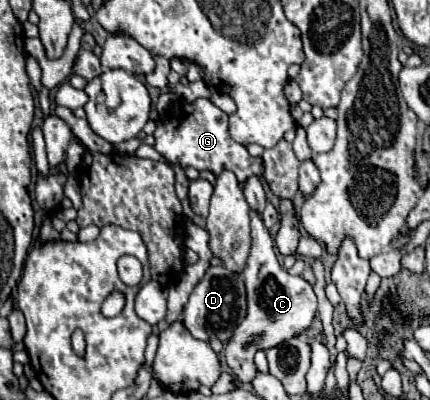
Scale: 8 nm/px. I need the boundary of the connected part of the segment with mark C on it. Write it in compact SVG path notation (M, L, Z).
M251 209L251 251L243 269L245 285L247 285L247 317L237 327L237 333L231 337L231 341L225 347L225 357L229 367L235 371L237 379L241 383L251 383L253 373L257 373L257 367L253 363L253 355L257 349L269 349L273 345L279 345L281 341L287 341L295 337L299 331L305 331L315 313L317 313L317 297L313 293L313 287L303 277L289 275L279 263L273 253L273 239L269 237L267 227L261 221L261 215Z

